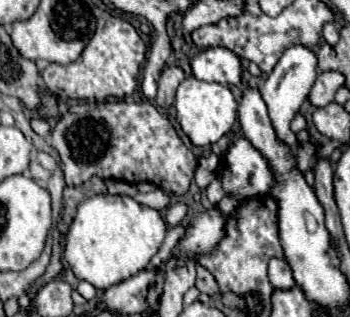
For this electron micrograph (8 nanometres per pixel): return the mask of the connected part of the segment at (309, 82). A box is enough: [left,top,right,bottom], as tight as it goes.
[261,46,317,154]

